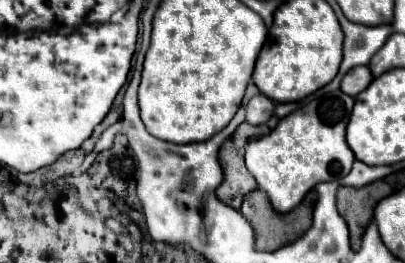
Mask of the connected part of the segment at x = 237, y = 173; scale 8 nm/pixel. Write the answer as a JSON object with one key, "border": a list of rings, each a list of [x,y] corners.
{"border":[[[242,123],[238,127],[238,131],[226,139],[220,147],[220,153],[218,153],[218,159],[220,159],[220,165],[224,169],[224,181],[220,183],[220,187],[216,189],[216,195],[220,201],[228,203],[230,207],[234,209],[240,209],[240,203],[242,203],[242,197],[256,189],[256,181],[254,177],[248,173],[246,165],[244,165],[244,145],[250,141],[250,139],[256,139],[256,137],[262,137],[266,135],[270,129],[268,125],[250,125],[250,123]]]}

